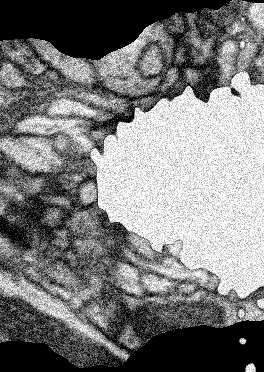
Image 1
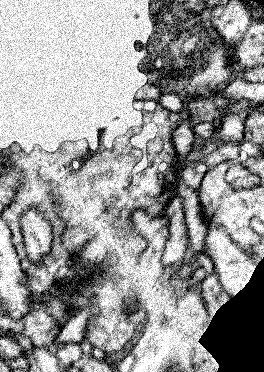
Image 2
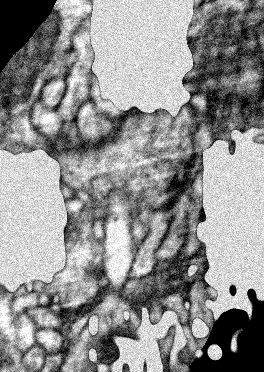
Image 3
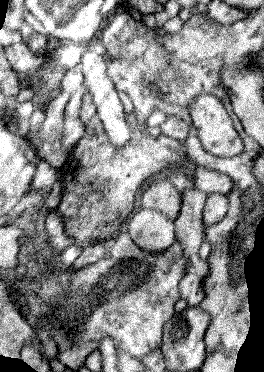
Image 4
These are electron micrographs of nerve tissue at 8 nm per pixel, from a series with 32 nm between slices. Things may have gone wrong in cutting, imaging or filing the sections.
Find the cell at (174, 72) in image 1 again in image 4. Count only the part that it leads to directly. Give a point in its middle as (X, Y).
(30, 201)

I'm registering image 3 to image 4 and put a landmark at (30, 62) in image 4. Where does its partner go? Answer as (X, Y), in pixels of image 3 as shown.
(170, 303)

